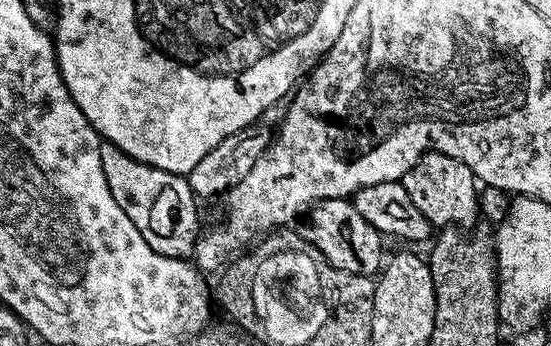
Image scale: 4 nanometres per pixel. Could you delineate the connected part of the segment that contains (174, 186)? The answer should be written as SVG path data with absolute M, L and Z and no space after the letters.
M101 143L102 174L106 174L106 186L114 194L114 202L126 210L130 222L138 226L138 234L154 251L163 256L188 258L195 253L196 241L202 235L200 216L196 213L198 197L190 190L187 175L179 176L166 170L158 170L143 164L126 154L118 146Z

